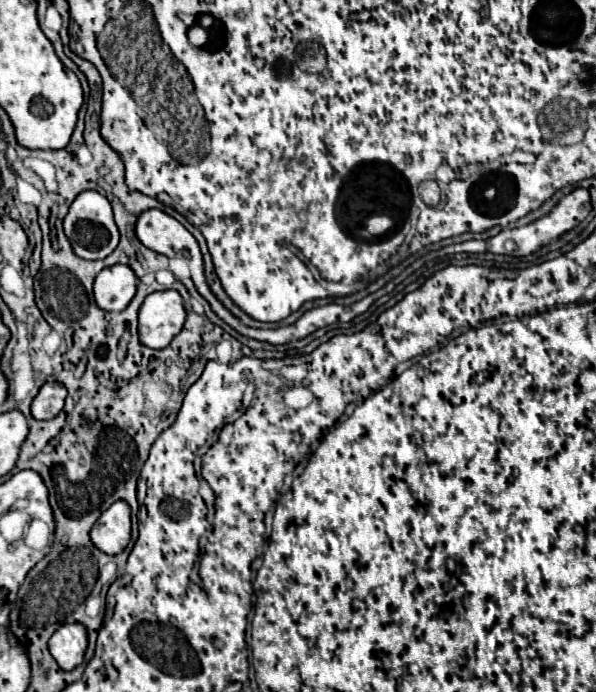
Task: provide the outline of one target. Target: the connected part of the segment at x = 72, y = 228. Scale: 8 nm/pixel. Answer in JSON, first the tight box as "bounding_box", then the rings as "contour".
{"bounding_box":[64,191,120,259],"contour":[[[82,191],[74,199],[74,203],[70,205],[70,211],[64,219],[64,231],[74,247],[74,253],[82,259],[106,259],[118,247],[118,241],[120,241],[120,231],[114,223],[112,205],[98,191]]]}

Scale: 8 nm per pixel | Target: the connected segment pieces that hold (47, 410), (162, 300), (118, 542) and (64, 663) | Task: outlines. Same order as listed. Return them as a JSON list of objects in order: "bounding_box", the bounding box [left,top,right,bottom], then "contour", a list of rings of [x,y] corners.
[{"bounding_box":[32,383,66,419],"contour":[[[44,383],[32,401],[32,415],[36,419],[56,417],[66,401],[66,387],[62,383]]]},{"bounding_box":[138,289,184,349],"contour":[[[174,289],[154,291],[144,299],[138,317],[140,341],[152,349],[164,349],[184,327],[184,299]]]},{"bounding_box":[92,501,130,553],"contour":[[[116,501],[110,505],[92,527],[92,543],[108,553],[120,553],[130,541],[130,507],[126,501]]]},{"bounding_box":[50,623,88,671],"contour":[[[66,623],[50,637],[50,653],[64,671],[70,671],[82,663],[86,647],[88,629],[82,623]]]}]

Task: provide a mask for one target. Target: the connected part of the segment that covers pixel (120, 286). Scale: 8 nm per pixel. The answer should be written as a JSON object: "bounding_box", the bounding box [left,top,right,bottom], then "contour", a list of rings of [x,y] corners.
{"bounding_box":[94,265,136,311],"contour":[[[112,265],[98,273],[94,281],[94,299],[100,309],[122,311],[136,295],[136,273],[128,265]]]}

